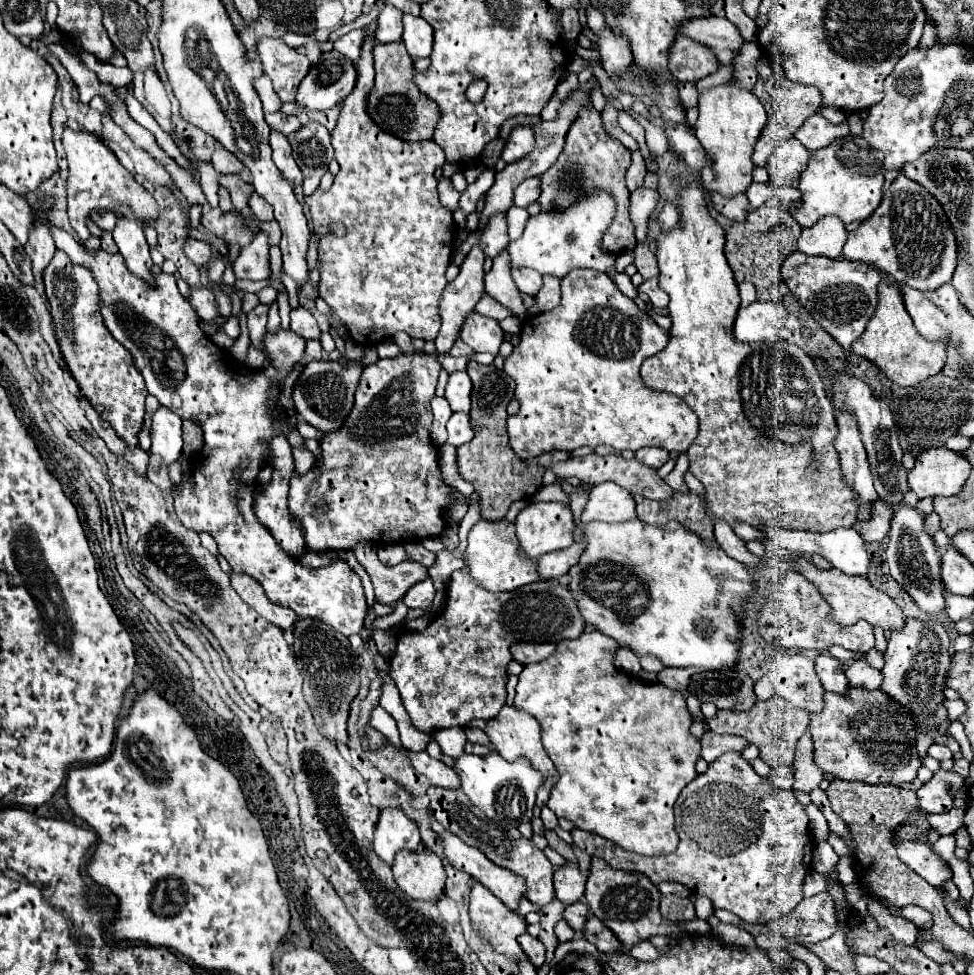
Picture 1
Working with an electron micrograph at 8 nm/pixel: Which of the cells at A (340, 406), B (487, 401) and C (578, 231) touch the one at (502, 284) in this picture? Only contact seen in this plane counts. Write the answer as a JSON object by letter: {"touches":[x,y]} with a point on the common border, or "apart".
{"A":"apart","B":"apart","C":{"touches":[508,260]}}

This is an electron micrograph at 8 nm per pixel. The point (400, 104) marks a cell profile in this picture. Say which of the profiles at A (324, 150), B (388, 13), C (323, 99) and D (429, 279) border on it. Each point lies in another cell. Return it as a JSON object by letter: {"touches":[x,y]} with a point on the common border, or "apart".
{"A":"apart","B":{"touches":[388,42]},"C":"apart","D":{"touches":[371,118]}}

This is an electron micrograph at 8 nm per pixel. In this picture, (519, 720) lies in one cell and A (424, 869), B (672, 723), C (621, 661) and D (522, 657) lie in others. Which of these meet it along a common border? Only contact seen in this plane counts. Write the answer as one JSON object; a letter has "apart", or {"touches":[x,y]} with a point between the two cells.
{"A":"apart","B":{"touches":[543,748]},"C":"apart","D":"apart"}

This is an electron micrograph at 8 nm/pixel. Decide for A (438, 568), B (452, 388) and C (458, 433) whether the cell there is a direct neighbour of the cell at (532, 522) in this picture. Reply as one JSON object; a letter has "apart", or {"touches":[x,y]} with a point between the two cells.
{"A":"apart","B":"apart","C":"apart"}

